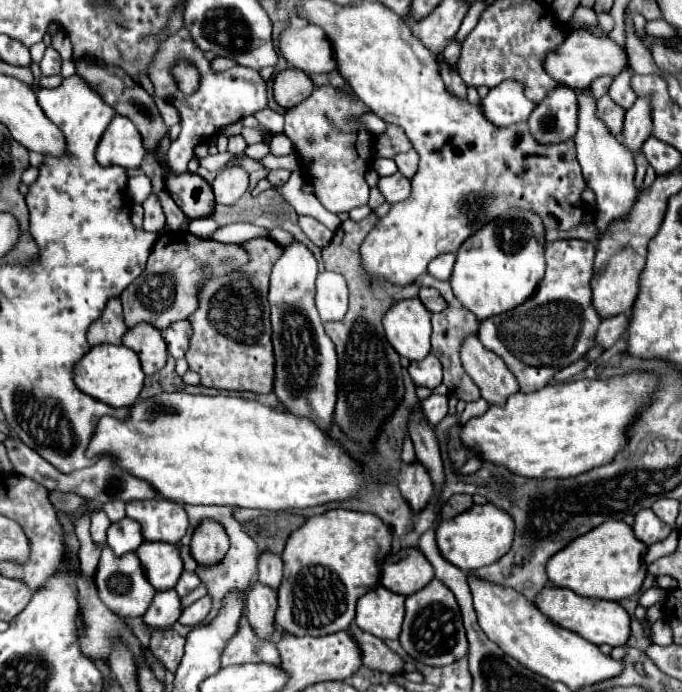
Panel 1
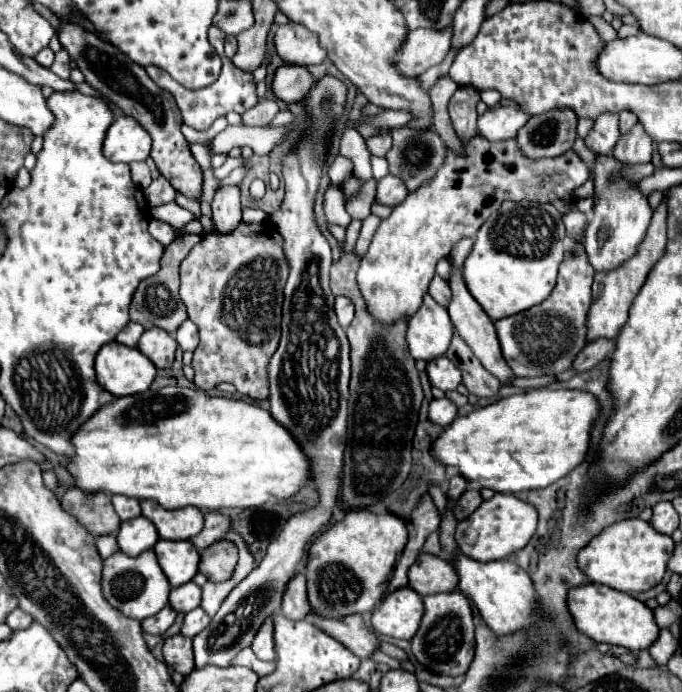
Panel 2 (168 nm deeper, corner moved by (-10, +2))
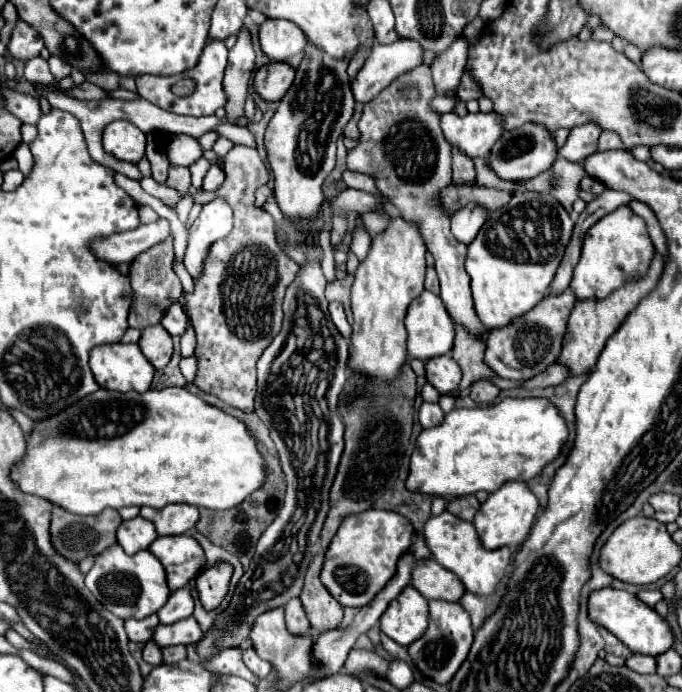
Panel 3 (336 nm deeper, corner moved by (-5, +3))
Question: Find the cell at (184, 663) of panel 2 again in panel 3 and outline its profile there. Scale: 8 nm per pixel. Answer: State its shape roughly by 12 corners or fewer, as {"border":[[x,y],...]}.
{"border":[[165,646],[163,664],[179,664],[187,658],[187,646]]}

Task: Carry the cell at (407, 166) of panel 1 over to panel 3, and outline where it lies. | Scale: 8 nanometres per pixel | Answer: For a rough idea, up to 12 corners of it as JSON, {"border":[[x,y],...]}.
{"border":[[421,64],[367,102],[347,168],[419,222],[449,316],[477,318],[437,192],[451,144]]}

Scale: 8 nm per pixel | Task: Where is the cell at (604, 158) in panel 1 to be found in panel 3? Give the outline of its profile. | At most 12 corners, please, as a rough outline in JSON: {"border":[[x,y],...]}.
{"border":[[619,206],[585,234],[577,300],[605,298],[645,274],[655,248]]}

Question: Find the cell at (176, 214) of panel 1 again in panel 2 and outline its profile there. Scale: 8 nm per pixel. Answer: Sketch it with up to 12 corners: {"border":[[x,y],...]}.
{"border":[[158,177],[146,189],[152,207],[174,201],[176,189],[166,177]]}

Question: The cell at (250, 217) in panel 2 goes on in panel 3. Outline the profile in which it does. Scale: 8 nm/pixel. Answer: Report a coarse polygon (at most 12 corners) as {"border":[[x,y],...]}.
{"border":[[211,164],[205,176],[205,190],[217,192],[225,180],[223,170]]}

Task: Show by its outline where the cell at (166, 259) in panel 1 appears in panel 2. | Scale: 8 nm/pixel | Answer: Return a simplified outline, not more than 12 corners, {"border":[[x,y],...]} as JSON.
{"border":[[180,235],[132,299],[130,321],[174,333],[188,319],[178,265],[200,235]]}

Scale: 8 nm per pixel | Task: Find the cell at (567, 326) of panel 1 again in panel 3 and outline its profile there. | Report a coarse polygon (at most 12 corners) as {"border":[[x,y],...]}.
{"border":[[575,292],[545,296],[487,336],[485,362],[509,380],[557,362]]}

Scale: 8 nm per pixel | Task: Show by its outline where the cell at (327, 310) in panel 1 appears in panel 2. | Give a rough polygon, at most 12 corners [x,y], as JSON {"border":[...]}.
{"border":[[336,297],[336,315],[346,329],[354,319],[354,305],[348,297]]}

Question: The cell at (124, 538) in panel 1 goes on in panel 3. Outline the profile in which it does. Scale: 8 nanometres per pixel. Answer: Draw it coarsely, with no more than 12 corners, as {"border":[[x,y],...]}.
{"border":[[137,516],[117,528],[117,542],[129,554],[145,550],[157,532]]}

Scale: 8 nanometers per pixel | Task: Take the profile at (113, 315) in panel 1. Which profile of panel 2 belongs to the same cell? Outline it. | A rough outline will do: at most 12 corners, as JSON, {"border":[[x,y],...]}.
{"border":[[128,323],[116,341],[136,347],[144,327]]}

